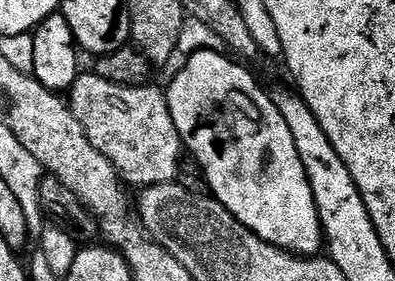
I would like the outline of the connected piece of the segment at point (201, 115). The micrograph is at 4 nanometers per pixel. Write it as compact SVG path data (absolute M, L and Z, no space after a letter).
M202 49L189 54L185 61L186 66L171 79L170 86L165 86L166 102L185 152L189 156L191 153L195 163L202 168L214 200L219 201L244 228L277 249L299 257L321 254L324 238L316 203L312 199L312 187L308 187L304 163L300 163L296 143L292 143L292 131L288 131L288 123L284 123L274 106L273 96L258 86L257 79L242 66L245 64L231 59L225 52Z

